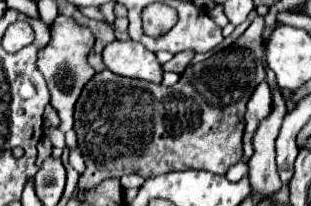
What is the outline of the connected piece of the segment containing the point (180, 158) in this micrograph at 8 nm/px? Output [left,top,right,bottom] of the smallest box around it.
[74,16,266,190]

